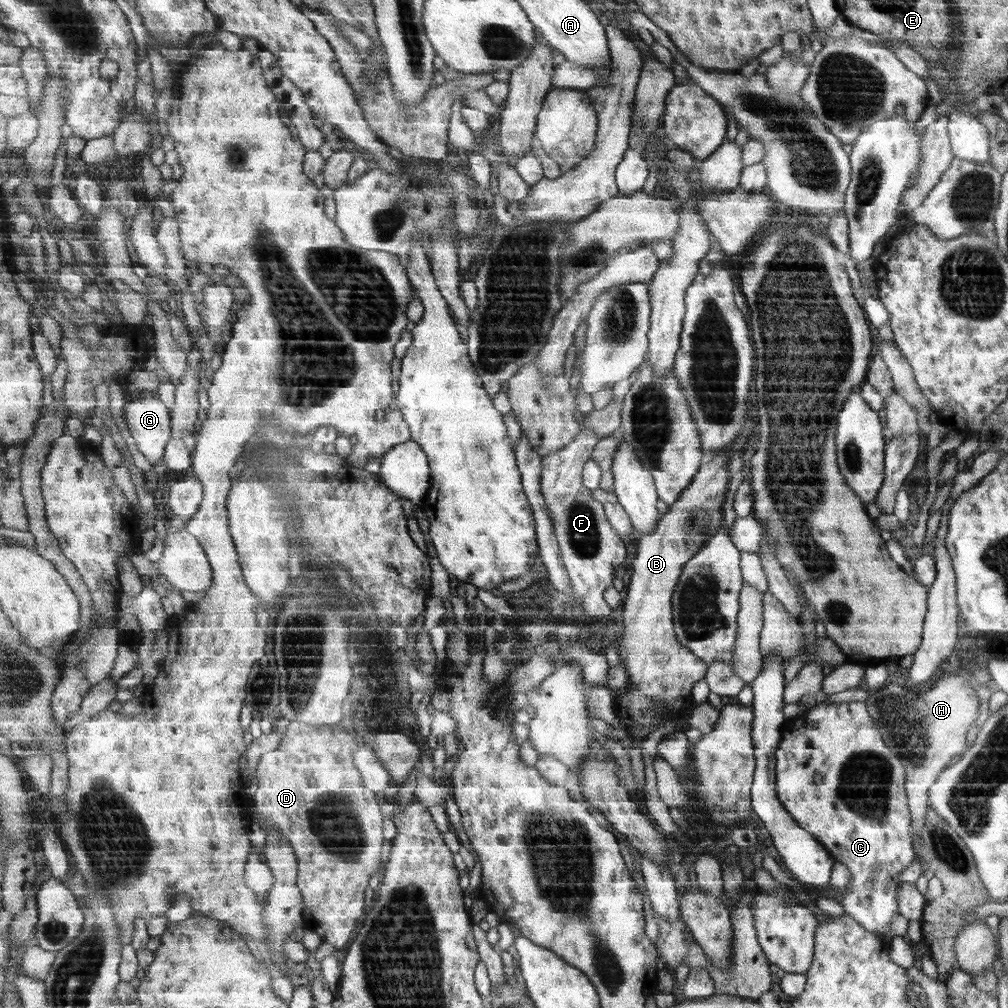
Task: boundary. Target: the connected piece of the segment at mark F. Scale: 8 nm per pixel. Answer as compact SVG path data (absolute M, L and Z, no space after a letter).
M582 428L571 445L563 451L551 452L541 462L541 494L553 517L563 564L576 594L577 602L573 604L581 606L585 614L594 617L613 614L604 592L613 586L617 569L627 560L627 548L621 535L609 522L605 506L594 498L594 492L586 487L583 480L585 464L592 460L600 440L593 430Z

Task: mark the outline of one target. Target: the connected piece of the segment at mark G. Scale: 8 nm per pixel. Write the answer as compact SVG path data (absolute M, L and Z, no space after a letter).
M143 392L138 401L125 408L125 420L138 450L151 466L164 464L166 447L172 438L172 418L158 394Z

